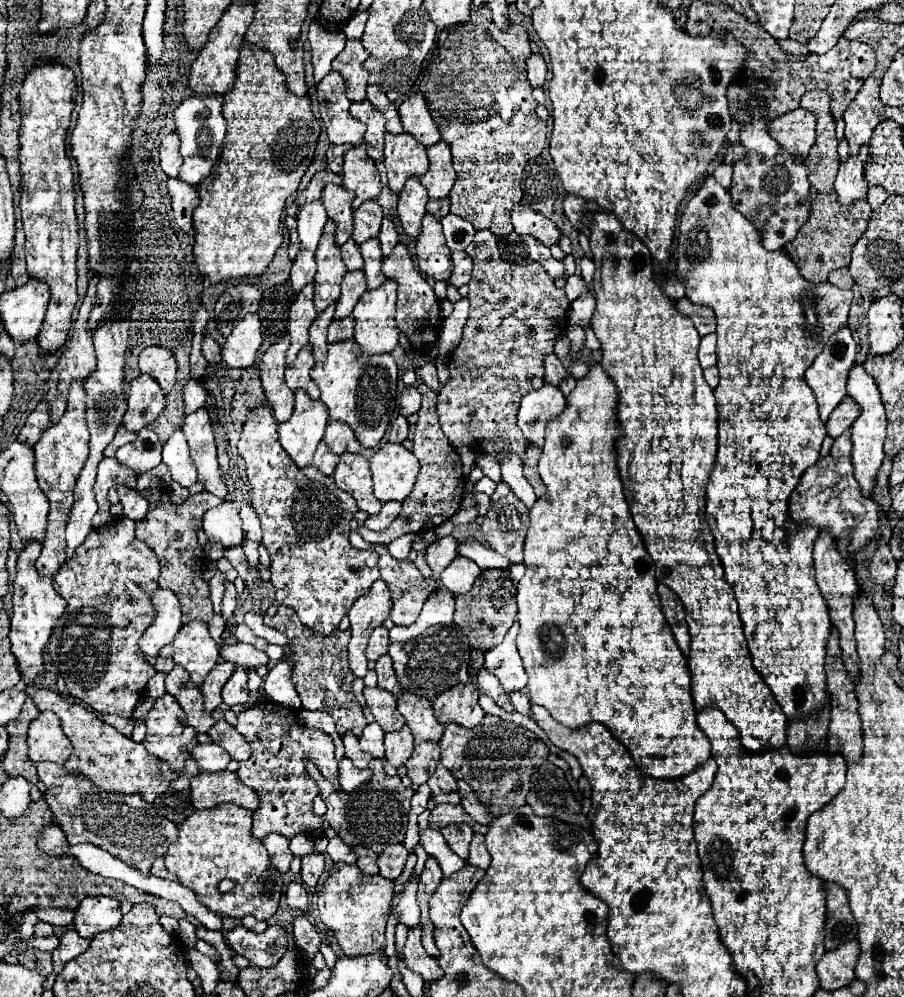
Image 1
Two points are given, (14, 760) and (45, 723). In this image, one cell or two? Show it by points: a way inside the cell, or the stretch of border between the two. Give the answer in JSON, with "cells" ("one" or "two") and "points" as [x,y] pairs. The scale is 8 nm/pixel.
{"cells":"two","points":[[36,765],[28,760],[27,731],[32,720],[35,720],[41,711]]}

